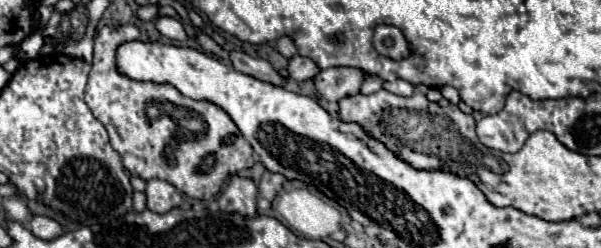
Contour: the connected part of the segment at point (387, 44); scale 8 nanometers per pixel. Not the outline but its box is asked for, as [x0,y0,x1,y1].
[373,26,409,60]

